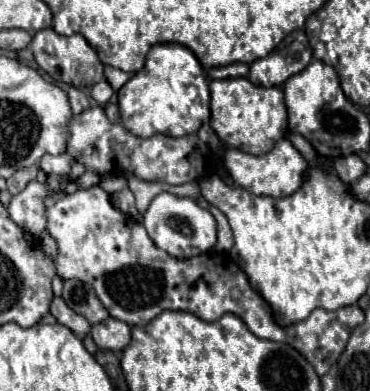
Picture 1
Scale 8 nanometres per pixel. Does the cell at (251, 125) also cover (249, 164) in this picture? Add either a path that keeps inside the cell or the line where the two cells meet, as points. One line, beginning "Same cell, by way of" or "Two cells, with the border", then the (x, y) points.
Two cells, with the border (223, 148), (234, 147), (234, 150), (245, 151), (245, 153), (264, 155), (272, 150), (273, 145), (279, 139), (286, 138)

